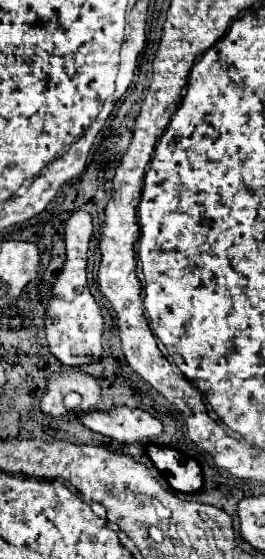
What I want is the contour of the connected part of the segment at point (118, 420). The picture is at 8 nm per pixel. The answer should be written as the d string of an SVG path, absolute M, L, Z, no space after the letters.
M125 405L111 407L107 411L97 409L85 413L81 415L81 423L95 433L117 439L119 443L135 443L135 441L149 443L163 431L159 419L151 417L147 411Z

